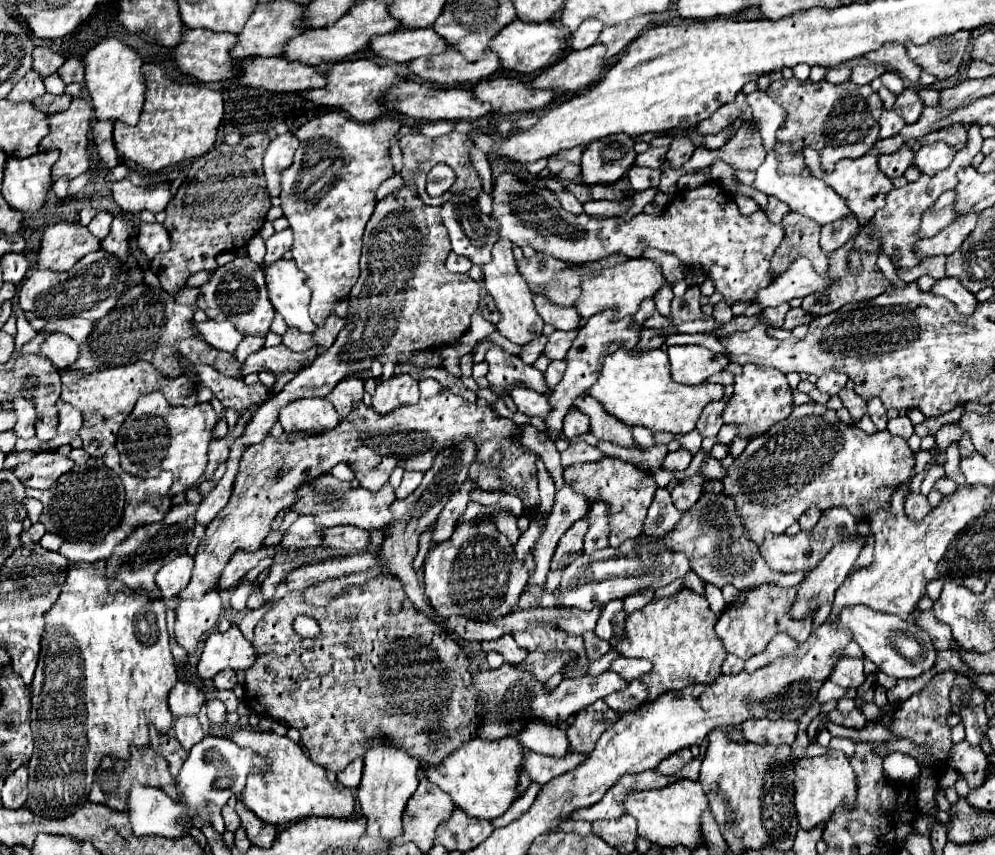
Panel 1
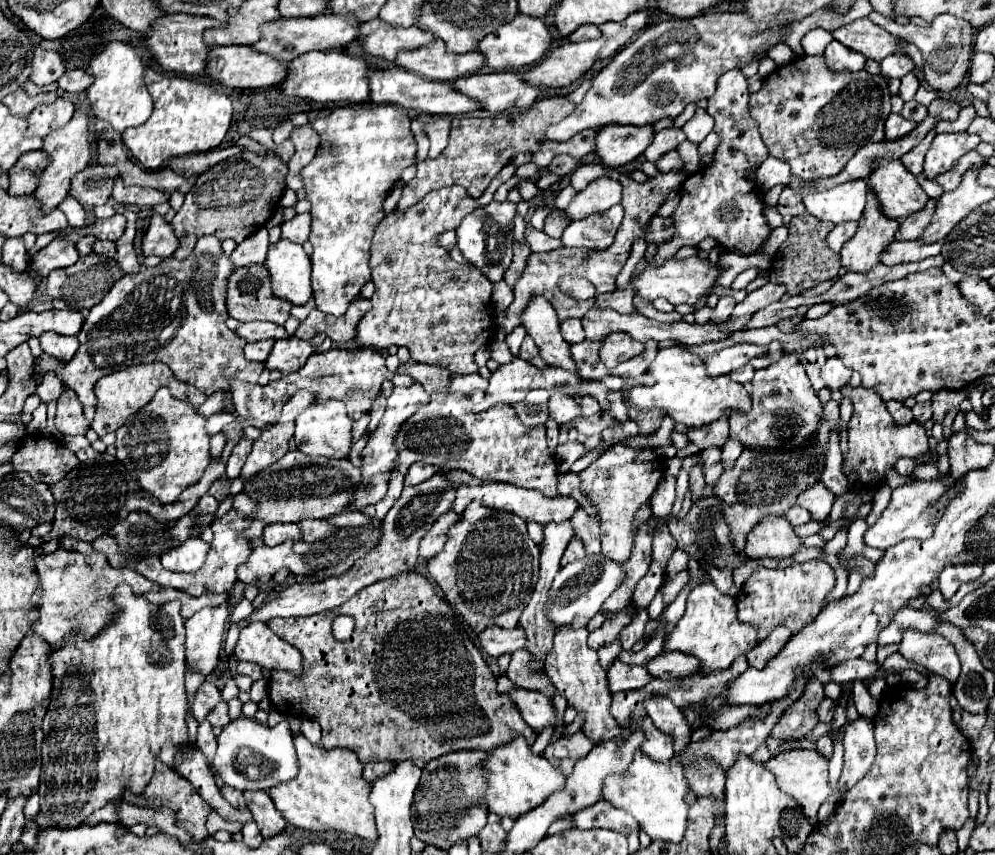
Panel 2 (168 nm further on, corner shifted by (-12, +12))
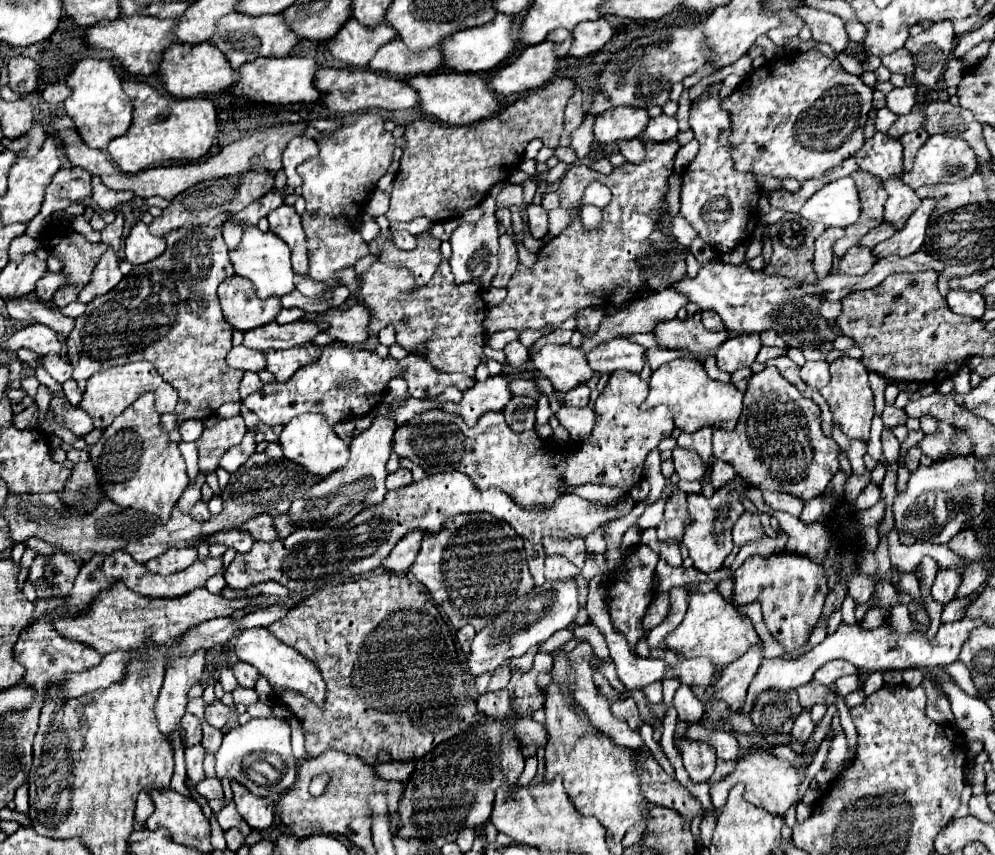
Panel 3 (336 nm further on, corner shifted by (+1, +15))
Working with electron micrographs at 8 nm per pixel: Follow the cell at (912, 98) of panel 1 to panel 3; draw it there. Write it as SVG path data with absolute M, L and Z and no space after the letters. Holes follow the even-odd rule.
M880 108L878 110L878 116L876 116L876 128L878 130L882 130L882 132L886 132L894 122L896 122L896 118L898 118L898 114L894 114L890 108Z

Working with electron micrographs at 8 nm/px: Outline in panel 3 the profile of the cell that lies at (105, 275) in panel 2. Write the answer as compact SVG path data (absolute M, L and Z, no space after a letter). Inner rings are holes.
M60 270L60 272L46 272L46 274L38 280L38 284L36 284L36 294L38 294L38 298L44 300L44 302L50 302L52 296L54 296L54 292L56 292L66 280L68 280L68 276L64 276L62 270Z

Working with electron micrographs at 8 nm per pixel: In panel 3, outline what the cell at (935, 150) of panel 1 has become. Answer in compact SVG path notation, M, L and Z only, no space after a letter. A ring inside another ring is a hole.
M936 134L936 136L930 136L924 142L924 148L920 148L920 152L916 154L914 168L902 176L902 182L916 190L916 188L920 188L924 184L956 182L960 178L966 178L966 176L974 174L976 170L978 170L978 166L976 166L976 154L974 154L974 150L970 148L970 144L966 140L944 136L944 134Z

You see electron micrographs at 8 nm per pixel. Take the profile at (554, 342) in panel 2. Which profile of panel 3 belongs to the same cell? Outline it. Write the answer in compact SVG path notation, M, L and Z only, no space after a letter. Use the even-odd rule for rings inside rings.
M544 344L538 350L530 346L528 354L532 366L544 374L558 392L568 392L594 374L586 362L584 352L570 344Z

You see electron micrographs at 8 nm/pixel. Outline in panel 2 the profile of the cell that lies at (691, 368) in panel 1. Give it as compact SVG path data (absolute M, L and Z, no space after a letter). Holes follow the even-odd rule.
M739 343L739 345L733 345L729 349L723 349L715 355L709 355L705 359L705 365L707 365L709 375L719 377L719 375L729 375L731 371L747 365L749 359L753 359L753 357L765 357L765 355L767 355L767 347Z

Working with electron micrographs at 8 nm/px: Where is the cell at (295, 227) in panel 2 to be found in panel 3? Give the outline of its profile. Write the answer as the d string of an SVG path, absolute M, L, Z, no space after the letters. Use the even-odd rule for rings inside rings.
M280 206L268 214L268 222L272 234L280 236L290 246L294 272L302 274L304 268L308 268L308 248L298 212L292 206Z

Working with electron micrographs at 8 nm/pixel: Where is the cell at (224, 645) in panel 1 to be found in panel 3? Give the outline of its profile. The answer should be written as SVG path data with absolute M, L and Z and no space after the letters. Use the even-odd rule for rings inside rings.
M250 628L244 630L234 644L234 652L238 656L238 660L252 664L260 674L264 674L270 682L272 688L280 688L280 690L296 690L302 692L306 698L314 700L318 706L324 704L324 694L326 694L326 684L318 672L318 668L306 660L300 652L296 652L294 648L286 646L284 642L280 642L276 636L272 636L266 628Z

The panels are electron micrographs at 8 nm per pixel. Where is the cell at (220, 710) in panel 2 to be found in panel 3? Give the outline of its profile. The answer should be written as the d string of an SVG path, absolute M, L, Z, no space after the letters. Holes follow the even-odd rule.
M186 712L182 716L182 728L184 728L186 746L192 746L192 744L196 744L196 742L202 740L202 722L194 714Z

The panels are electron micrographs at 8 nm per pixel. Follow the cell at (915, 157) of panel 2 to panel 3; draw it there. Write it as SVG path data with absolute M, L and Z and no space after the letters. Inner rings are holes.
M924 128L914 130L914 132L908 132L908 134L904 134L904 136L900 138L900 142L902 142L902 146L904 146L904 172L912 170L912 160L914 160L914 156L916 156L918 148L926 142L926 138L928 138L928 134L926 134Z

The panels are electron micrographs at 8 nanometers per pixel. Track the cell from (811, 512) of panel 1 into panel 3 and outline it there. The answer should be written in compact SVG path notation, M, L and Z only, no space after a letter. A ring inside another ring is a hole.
M764 492L764 500L768 506L772 506L774 510L784 510L792 516L800 516L804 510L804 500L800 500L798 496L792 496L788 492Z

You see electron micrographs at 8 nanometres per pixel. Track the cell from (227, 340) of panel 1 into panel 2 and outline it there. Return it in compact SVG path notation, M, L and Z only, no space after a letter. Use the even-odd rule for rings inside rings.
M253 321L253 323L243 323L237 331L243 339L247 339L249 343L255 341L263 341L263 339L287 339L289 333L273 323L263 323L263 321Z

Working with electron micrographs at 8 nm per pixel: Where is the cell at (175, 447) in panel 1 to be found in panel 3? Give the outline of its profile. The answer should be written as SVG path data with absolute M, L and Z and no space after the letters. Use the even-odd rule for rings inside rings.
M152 392L142 394L110 424L102 438L92 446L90 460L100 474L100 484L108 498L120 506L146 510L162 522L170 518L172 506L182 496L190 478L186 462L166 430L160 426L160 414L154 408Z

